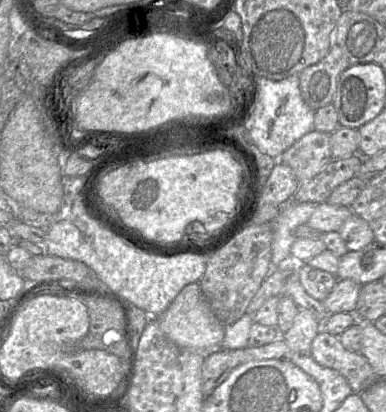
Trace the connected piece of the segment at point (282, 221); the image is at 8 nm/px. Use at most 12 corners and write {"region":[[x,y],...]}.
{"region":[[279,204],[270,221],[269,273],[291,255],[296,228],[307,224],[317,205]]}

